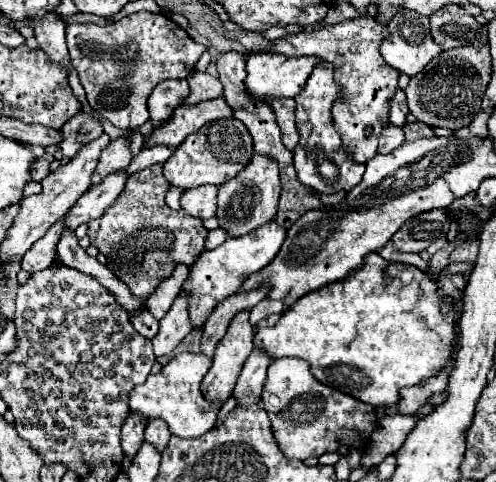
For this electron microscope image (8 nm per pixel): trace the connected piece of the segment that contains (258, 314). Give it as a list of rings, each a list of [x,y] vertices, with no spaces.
[[[264,298],[260,304],[256,304],[252,308],[252,314],[250,314],[250,324],[256,326],[260,320],[268,318],[270,314],[282,314],[290,310],[290,306],[284,306],[284,302],[276,302],[276,300],[270,300],[270,298]]]

